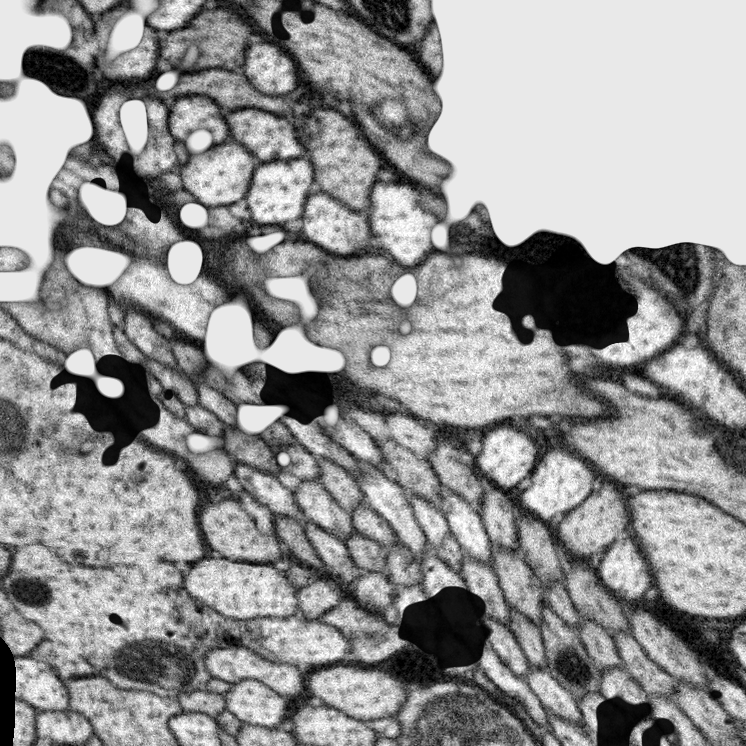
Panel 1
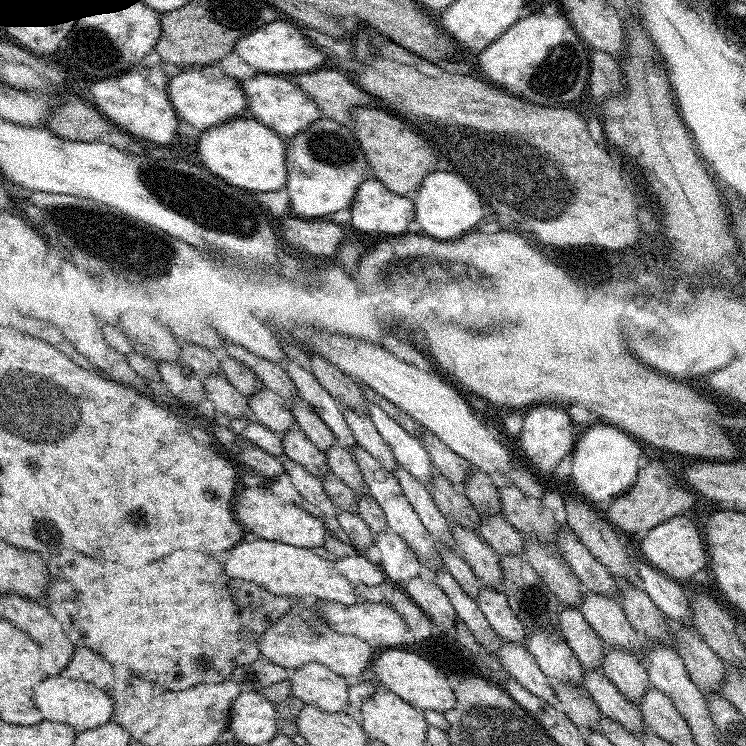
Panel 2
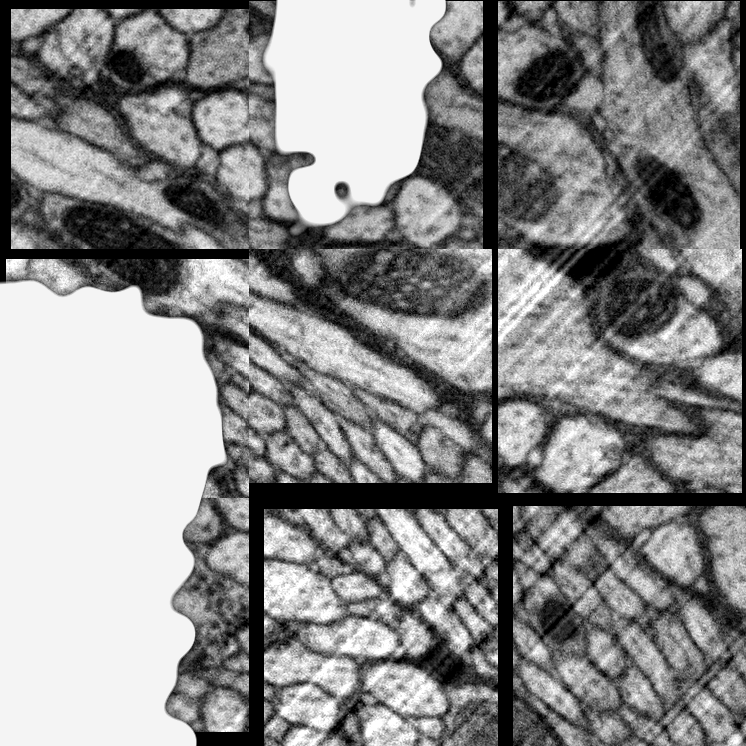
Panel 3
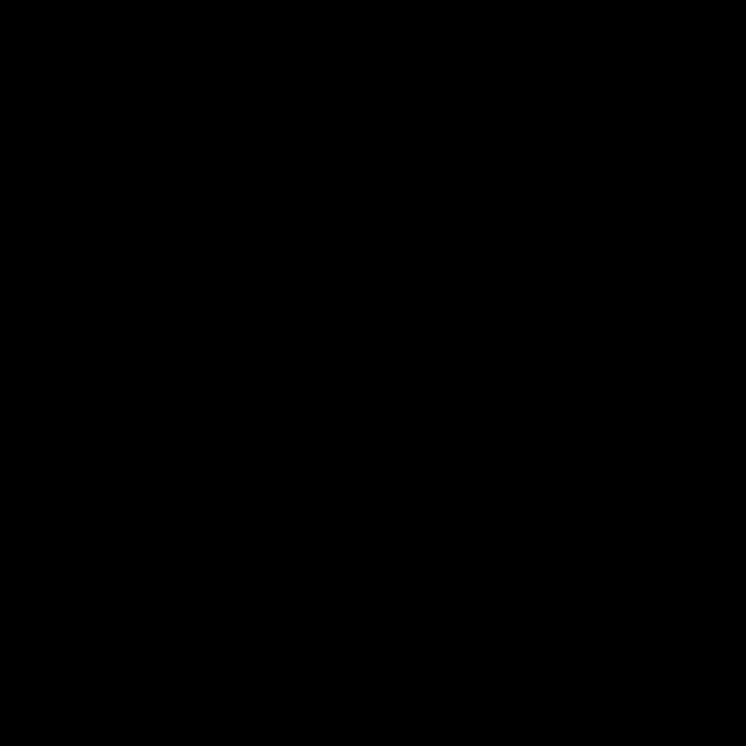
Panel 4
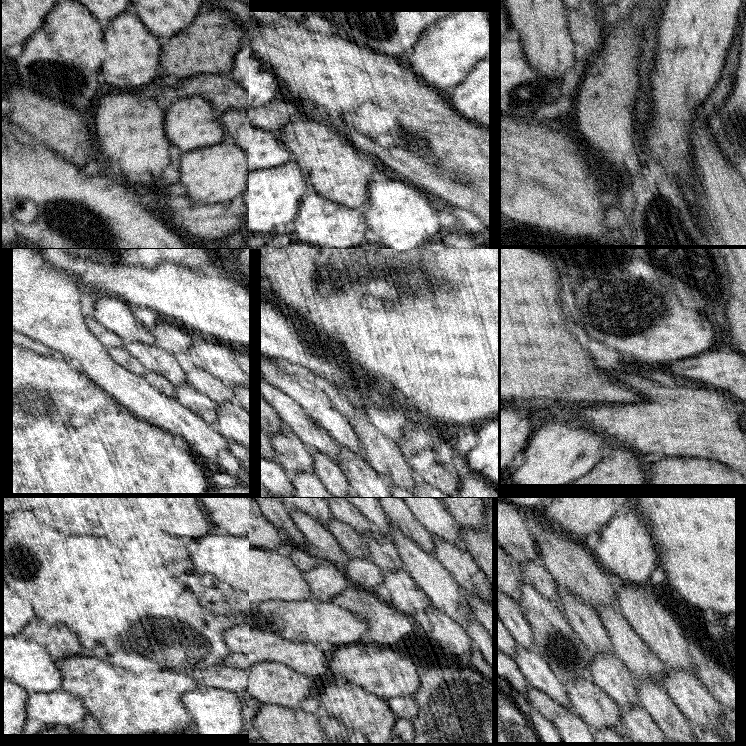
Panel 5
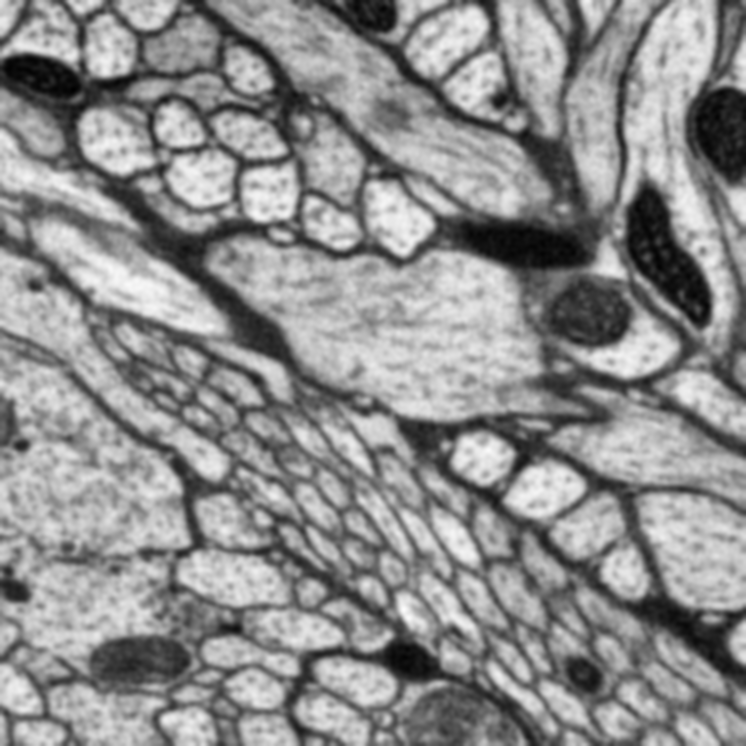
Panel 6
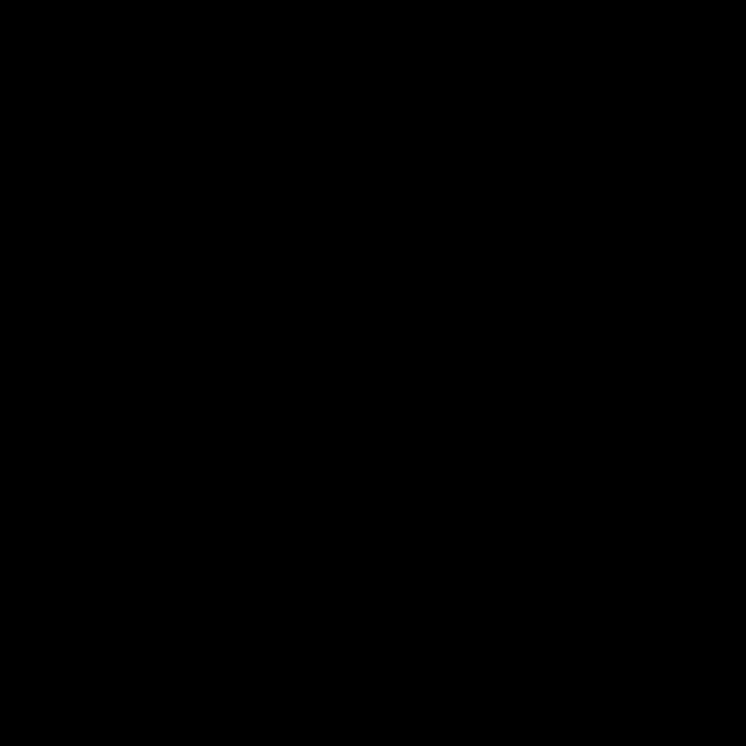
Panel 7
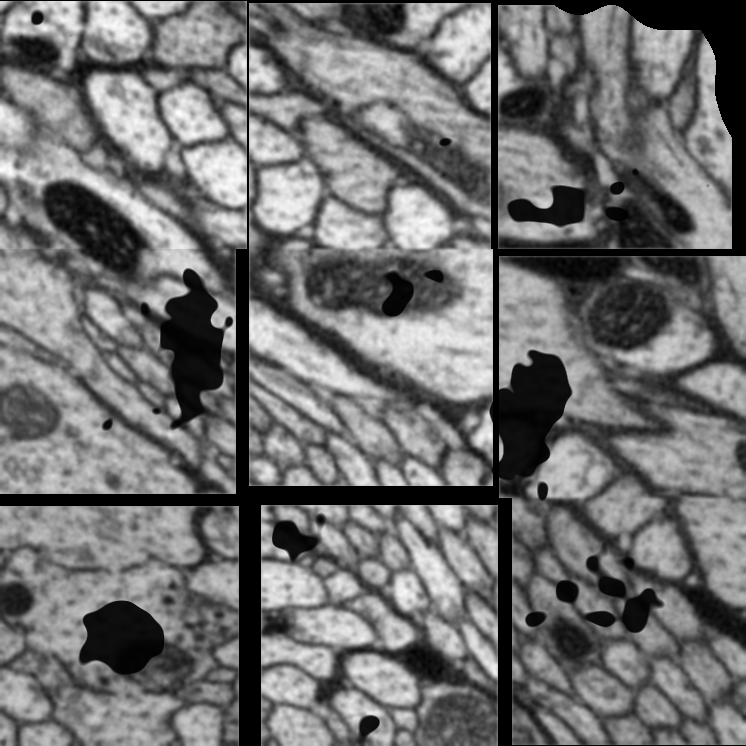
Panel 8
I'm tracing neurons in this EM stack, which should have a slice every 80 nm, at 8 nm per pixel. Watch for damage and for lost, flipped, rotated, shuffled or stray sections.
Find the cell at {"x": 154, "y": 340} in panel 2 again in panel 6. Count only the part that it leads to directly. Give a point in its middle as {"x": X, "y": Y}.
{"x": 172, "y": 383}

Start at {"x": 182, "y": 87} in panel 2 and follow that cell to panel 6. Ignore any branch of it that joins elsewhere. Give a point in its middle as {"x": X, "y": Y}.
{"x": 177, "y": 126}

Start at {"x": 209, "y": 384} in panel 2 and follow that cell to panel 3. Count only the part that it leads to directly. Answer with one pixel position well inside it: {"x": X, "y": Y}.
{"x": 233, "y": 430}

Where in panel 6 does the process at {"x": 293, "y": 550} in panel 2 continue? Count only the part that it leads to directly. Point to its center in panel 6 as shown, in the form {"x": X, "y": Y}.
{"x": 233, "y": 580}

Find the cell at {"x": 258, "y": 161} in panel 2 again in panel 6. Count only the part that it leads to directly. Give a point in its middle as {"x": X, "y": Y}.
{"x": 205, "y": 179}

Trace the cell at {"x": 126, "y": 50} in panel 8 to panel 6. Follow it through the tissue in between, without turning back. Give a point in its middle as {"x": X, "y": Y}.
{"x": 112, "y": 51}

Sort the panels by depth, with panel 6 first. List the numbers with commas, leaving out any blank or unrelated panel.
6, 1, 5, 8, 3, 2

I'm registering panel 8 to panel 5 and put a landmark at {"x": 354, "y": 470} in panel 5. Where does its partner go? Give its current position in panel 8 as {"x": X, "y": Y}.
{"x": 349, "y": 463}

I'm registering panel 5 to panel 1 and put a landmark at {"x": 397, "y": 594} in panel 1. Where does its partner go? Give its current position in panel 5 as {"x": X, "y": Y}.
{"x": 390, "y": 584}

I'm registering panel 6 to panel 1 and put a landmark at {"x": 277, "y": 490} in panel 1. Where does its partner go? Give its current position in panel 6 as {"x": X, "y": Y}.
{"x": 270, "y": 482}

